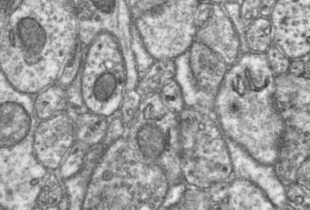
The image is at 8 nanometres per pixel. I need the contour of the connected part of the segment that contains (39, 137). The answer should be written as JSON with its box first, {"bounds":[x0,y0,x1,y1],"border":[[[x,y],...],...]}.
{"bounds":[34,112,75,171],"border":[[[59,112],[39,122],[34,135],[36,158],[48,171],[57,170],[75,141],[73,121]]]}

